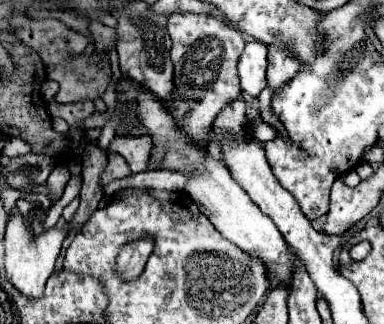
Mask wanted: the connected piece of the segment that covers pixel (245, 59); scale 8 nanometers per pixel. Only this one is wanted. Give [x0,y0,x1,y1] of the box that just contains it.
[239,41,267,97]

